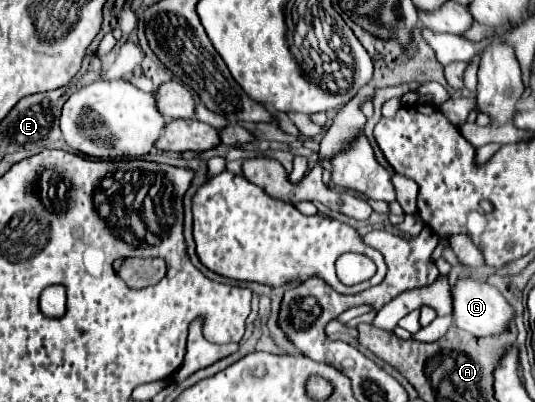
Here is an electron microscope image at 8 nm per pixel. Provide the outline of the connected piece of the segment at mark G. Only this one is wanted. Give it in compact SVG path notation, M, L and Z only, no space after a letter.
M469 275L457 279L457 283L451 287L451 297L453 297L453 323L475 337L489 337L503 333L513 317L513 307L493 285L477 281Z

